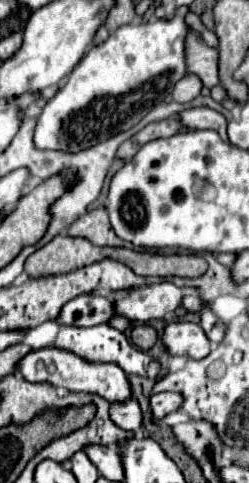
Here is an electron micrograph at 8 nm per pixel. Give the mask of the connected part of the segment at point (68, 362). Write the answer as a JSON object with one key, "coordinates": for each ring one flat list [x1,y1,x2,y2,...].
{"coordinates":[[40,348,30,350,20,364,16,364,16,370,28,380,28,382,50,382,58,388,66,388,70,392,94,392,106,398,110,404,114,402,126,402,132,398,132,386,126,376,126,372,112,362,88,362,68,350,60,348]]}

